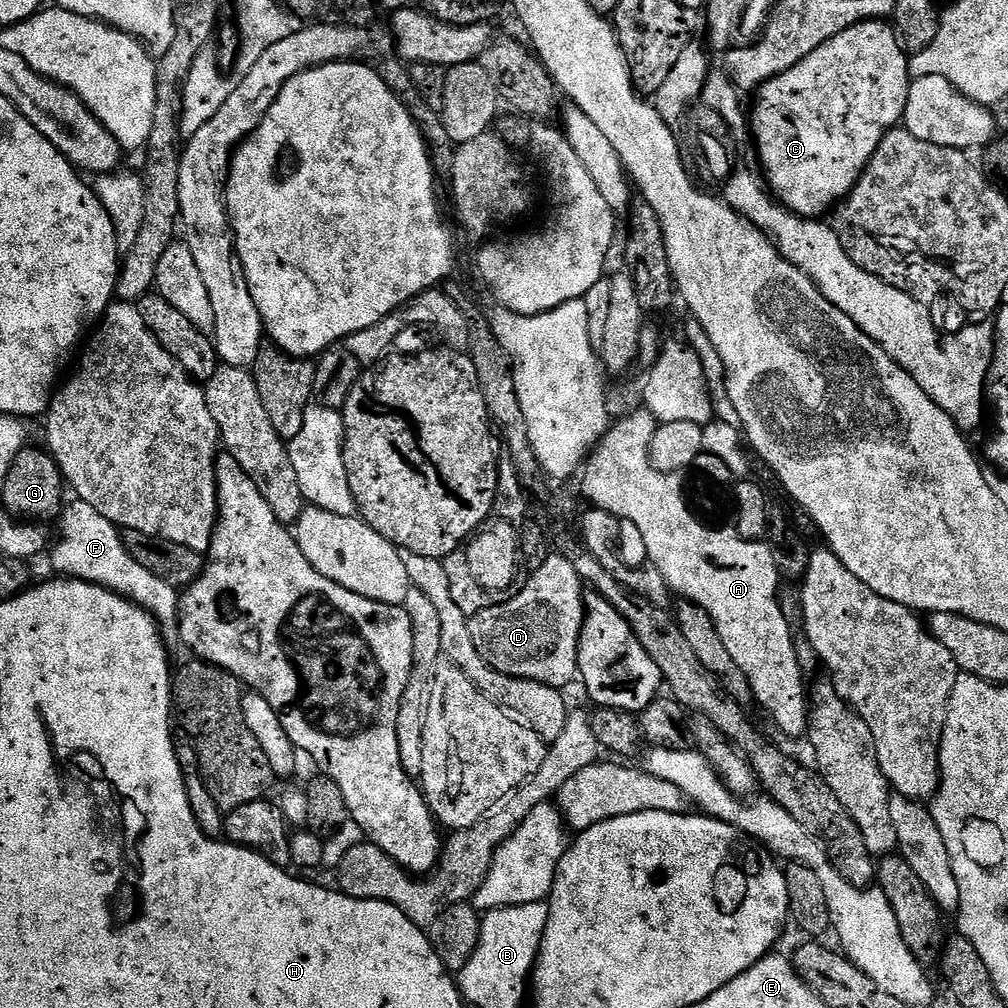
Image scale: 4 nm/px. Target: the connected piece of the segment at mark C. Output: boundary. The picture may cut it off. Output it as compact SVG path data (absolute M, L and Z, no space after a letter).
M867 20L842 30L842 34L838 34L834 38L830 38L830 42L818 46L818 50L814 50L814 54L802 58L802 62L798 62L793 68L778 74L772 80L767 80L758 89L758 95L755 97L755 99L757 98L756 109L750 112L750 135L755 141L756 155L762 169L762 175L773 197L779 203L799 216L805 218L824 218L851 194L858 182L858 178L866 170L874 150L878 150L884 135L887 132L891 132L893 128L903 121L904 111L906 110L906 98L908 97L908 85L910 83L908 62L909 57L906 55L904 47L900 44L900 39L896 37L895 27L883 20Z

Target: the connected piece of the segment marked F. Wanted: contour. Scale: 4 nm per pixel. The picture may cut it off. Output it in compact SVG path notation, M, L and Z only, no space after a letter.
M79 498L63 505L62 521L64 526L60 532L60 542L51 549L53 573L64 578L74 580L85 580L91 584L97 584L103 588L108 588L111 592L116 592L128 600L133 600L137 606L147 610L152 619L156 621L160 634L164 638L164 646L169 650L179 649L180 643L180 598L181 593L167 582L162 582L162 578L157 578L155 574L150 574L150 570L144 569L134 558L130 556L130 550L126 550L121 529L116 527L110 518L102 518L94 506L90 506L86 501Z

